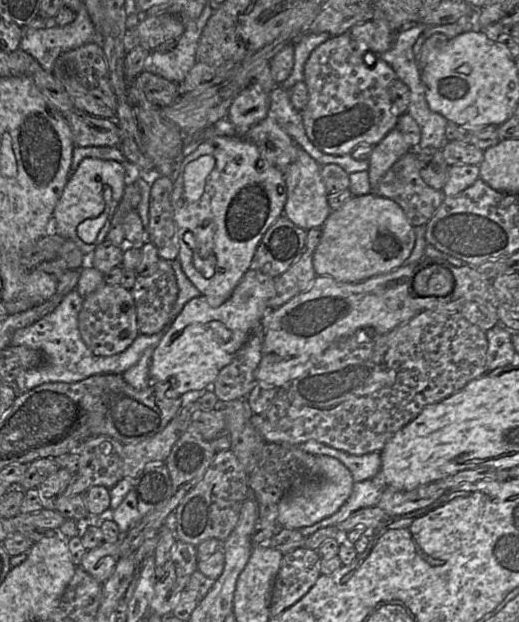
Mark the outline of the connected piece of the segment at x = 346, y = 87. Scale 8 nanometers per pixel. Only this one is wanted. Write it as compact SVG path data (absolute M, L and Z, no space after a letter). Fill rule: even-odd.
M348 32L317 46L304 66L308 103L301 112L311 143L330 155L350 154L360 144L378 144L397 125L399 116L394 114L389 95L389 85L396 79L386 61Z

